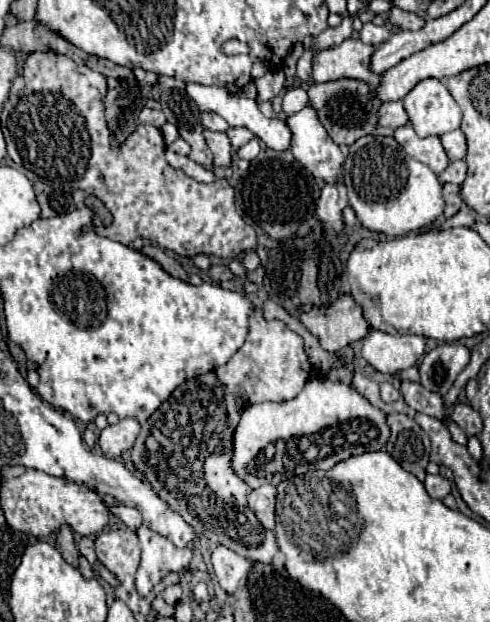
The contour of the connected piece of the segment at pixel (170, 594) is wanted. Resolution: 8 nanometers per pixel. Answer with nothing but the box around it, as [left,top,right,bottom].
[162,585,184,605]

